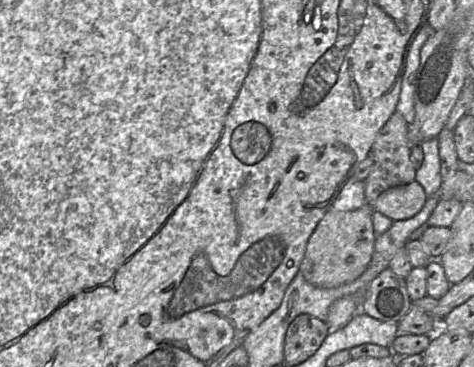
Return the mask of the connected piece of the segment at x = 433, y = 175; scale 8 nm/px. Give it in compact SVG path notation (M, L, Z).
M438 138L421 144L424 160L415 180L424 188L427 197L437 195L442 184Z

